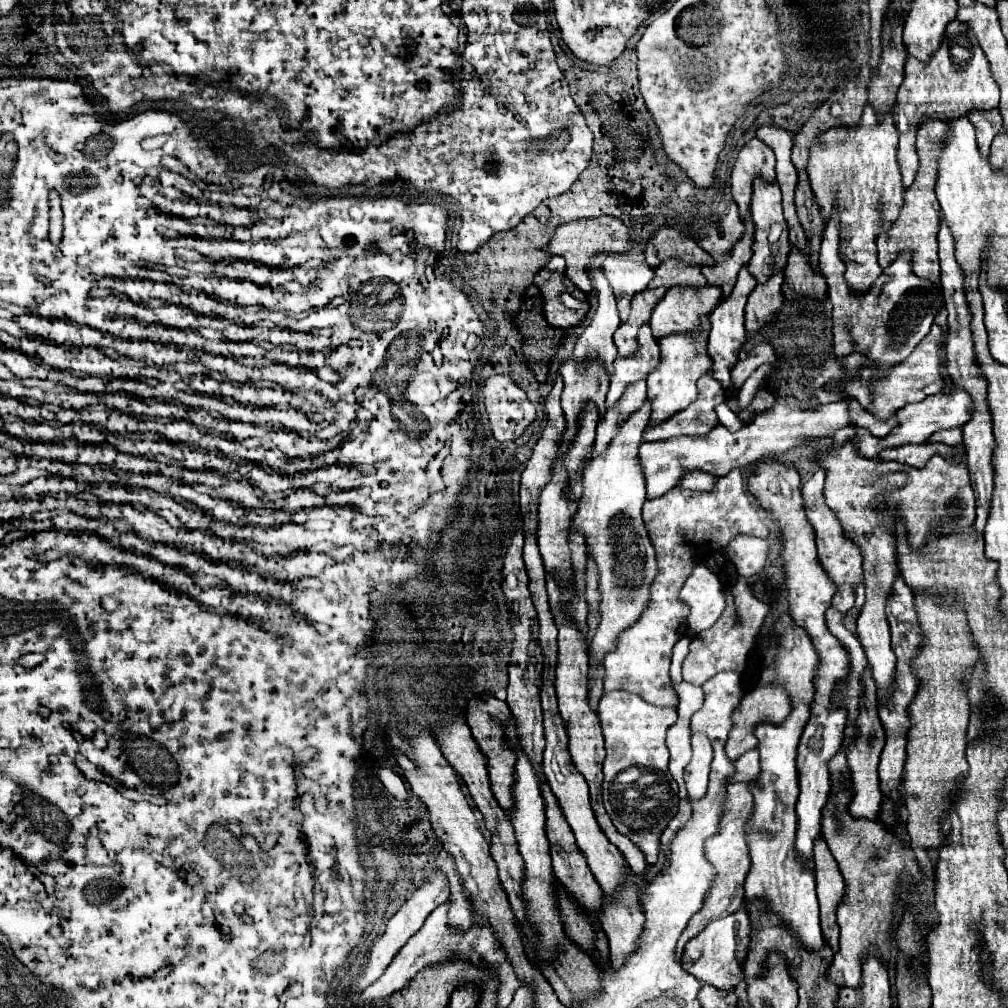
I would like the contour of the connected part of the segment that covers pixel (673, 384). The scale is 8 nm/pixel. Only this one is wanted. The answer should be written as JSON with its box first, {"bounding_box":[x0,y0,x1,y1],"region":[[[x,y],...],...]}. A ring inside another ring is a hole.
{"bounding_box":[648,315,712,423],"region":[[[700,315],[700,329],[698,331],[684,331],[672,333],[666,337],[656,339],[660,347],[660,361],[648,373],[648,399],[652,399],[652,423],[660,423],[688,407],[696,397],[696,381],[698,377],[712,367],[712,359],[708,355],[708,333],[710,333],[710,319],[708,315]]]}

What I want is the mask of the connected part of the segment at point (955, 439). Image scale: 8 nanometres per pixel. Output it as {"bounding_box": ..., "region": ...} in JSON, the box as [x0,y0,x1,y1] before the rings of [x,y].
{"bounding_box":[928,429,962,445],"region":[[[946,429],[946,431],[936,431],[928,441],[934,443],[946,443],[946,445],[960,445],[962,443],[962,429]]]}

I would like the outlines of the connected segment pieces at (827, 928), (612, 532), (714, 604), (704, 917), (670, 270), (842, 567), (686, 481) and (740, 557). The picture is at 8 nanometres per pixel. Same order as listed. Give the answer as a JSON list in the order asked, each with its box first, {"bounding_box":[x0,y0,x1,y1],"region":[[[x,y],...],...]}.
[{"bounding_box":[814,839,844,953],"region":[[[824,839],[816,843],[814,865],[816,865],[816,893],[820,903],[820,927],[826,945],[832,947],[832,951],[836,953],[838,951],[836,909],[844,899],[844,879]]]},{"bounding_box":[570,401,658,663],"region":[[[646,401],[622,423],[604,453],[592,453],[584,469],[584,499],[580,501],[578,513],[572,517],[570,525],[572,531],[582,533],[588,553],[598,567],[598,591],[602,595],[600,623],[588,649],[594,663],[602,663],[606,653],[616,649],[620,633],[640,619],[650,601],[650,585],[658,575],[656,551],[642,519],[646,483],[636,459],[636,451],[642,443],[642,431],[648,421],[650,401]]]},{"bounding_box":[678,563,726,636],"region":[[[696,563],[678,597],[690,607],[686,621],[691,636],[712,627],[726,606],[724,586],[710,569],[706,569],[704,563]]]},{"bounding_box":[678,783,754,955],"region":[[[732,783],[728,785],[728,811],[724,811],[724,819],[720,823],[720,831],[716,837],[708,839],[706,843],[706,855],[708,861],[716,867],[718,877],[716,883],[712,883],[712,891],[708,893],[708,903],[704,903],[704,911],[698,911],[692,917],[692,923],[684,929],[684,935],[680,935],[678,943],[678,955],[682,955],[684,945],[692,935],[698,935],[710,921],[716,921],[724,915],[730,915],[732,911],[738,911],[744,903],[744,877],[750,871],[750,857],[748,857],[748,845],[746,845],[746,827],[754,811],[754,797],[752,797],[752,785],[754,783]]]},{"bounding_box":[648,257,706,287],"region":[[[668,257],[654,269],[654,279],[648,287],[674,287],[676,283],[702,287],[706,283],[706,277],[702,275],[698,265],[690,265],[680,257]]]},{"bounding_box":[802,469,862,611],"region":[[[818,469],[804,483],[802,495],[804,495],[806,511],[808,511],[808,521],[812,523],[814,531],[816,531],[818,559],[820,559],[820,563],[824,563],[824,569],[828,571],[830,579],[838,585],[838,591],[834,595],[834,599],[832,599],[832,605],[840,607],[840,611],[848,611],[848,609],[852,609],[852,603],[854,603],[852,587],[856,583],[860,583],[860,579],[862,579],[862,553],[860,553],[860,547],[846,537],[840,519],[836,519],[836,515],[830,511],[830,507],[826,507],[826,503],[824,503],[824,491],[822,491],[824,489],[824,477],[826,477],[826,473],[822,469]]]},{"bounding_box":[678,471,718,493],"region":[[[686,471],[678,483],[680,489],[688,491],[698,491],[698,493],[712,493],[714,483],[718,481],[716,475],[706,473],[706,471]]]},{"bounding_box":[730,535,768,577],"region":[[[738,535],[730,541],[732,551],[736,551],[736,559],[732,559],[732,563],[736,565],[738,575],[742,577],[752,577],[756,575],[766,559],[768,559],[768,539],[760,539],[760,537],[750,537],[750,535]]]}]

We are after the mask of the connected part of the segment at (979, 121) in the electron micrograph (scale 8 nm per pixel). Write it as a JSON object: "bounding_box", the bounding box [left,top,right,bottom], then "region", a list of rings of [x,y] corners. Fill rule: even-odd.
{"bounding_box":[968,109,1002,155],"region":[[[998,109],[970,111],[968,117],[972,119],[972,125],[976,127],[976,141],[980,143],[980,151],[984,151],[988,155],[994,135],[1002,129],[1002,115],[1000,115],[1000,111]]]}

